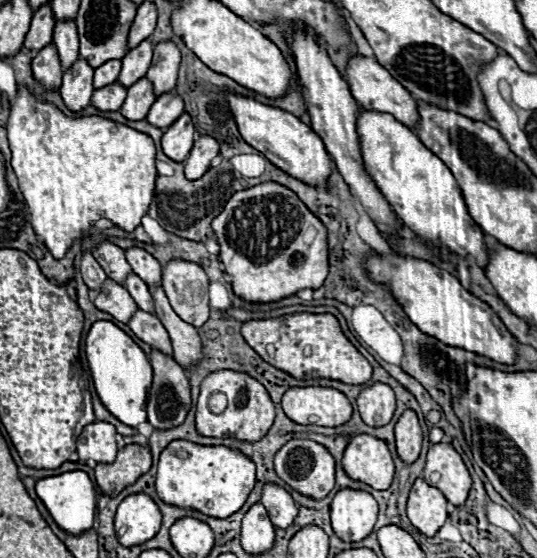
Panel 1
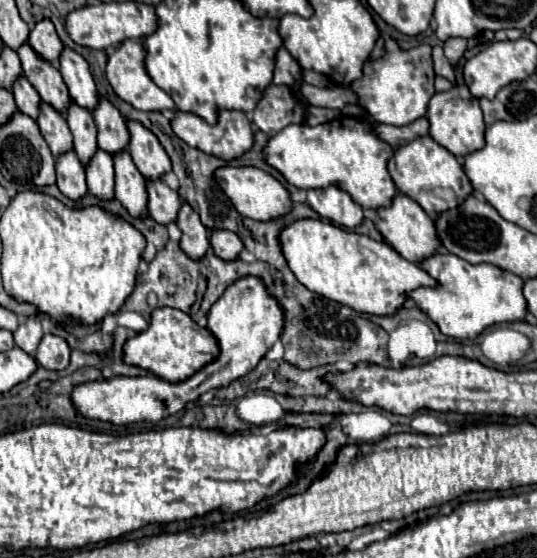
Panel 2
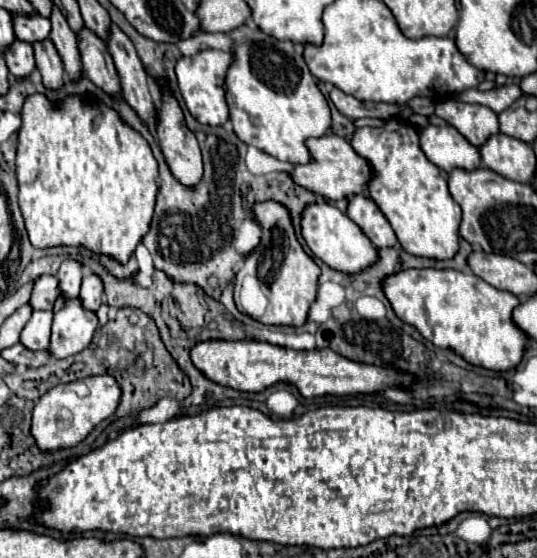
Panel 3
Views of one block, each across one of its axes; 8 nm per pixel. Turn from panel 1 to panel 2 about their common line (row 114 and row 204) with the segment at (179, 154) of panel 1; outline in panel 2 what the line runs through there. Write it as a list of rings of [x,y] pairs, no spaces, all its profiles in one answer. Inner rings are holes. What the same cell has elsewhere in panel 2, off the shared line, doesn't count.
[[[182,200],[182,206],[178,210],[178,216],[176,216],[176,226],[180,228],[182,232],[182,238],[180,238],[180,248],[192,256],[192,258],[200,258],[206,254],[210,242],[208,242],[208,232],[206,228],[202,226],[200,218],[196,216],[196,212],[188,206],[188,202]]]

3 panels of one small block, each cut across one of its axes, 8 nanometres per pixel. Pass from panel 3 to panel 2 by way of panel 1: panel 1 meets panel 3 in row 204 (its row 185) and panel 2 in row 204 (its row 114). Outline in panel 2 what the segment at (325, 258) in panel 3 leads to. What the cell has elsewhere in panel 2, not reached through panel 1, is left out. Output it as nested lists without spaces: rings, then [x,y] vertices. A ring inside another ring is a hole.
[[[224,166],[220,170],[216,170],[216,180],[222,186],[222,190],[226,192],[226,196],[232,200],[234,208],[252,220],[276,220],[284,214],[288,214],[294,208],[294,202],[290,198],[290,192],[270,174],[258,170],[258,168],[250,168],[250,166]]]

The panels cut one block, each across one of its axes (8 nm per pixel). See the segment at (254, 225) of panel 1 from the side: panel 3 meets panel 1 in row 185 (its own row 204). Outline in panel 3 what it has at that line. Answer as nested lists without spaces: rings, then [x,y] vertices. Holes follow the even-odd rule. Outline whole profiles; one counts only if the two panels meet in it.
[[[262,202],[254,206],[254,216],[262,226],[262,240],[258,250],[252,256],[246,256],[242,262],[242,268],[236,274],[236,284],[246,274],[258,276],[268,290],[270,306],[262,318],[258,318],[262,324],[272,326],[294,326],[300,328],[306,322],[306,314],[310,304],[316,300],[316,282],[320,276],[320,268],[316,262],[302,250],[300,242],[296,240],[290,214],[288,210],[278,202]]]

